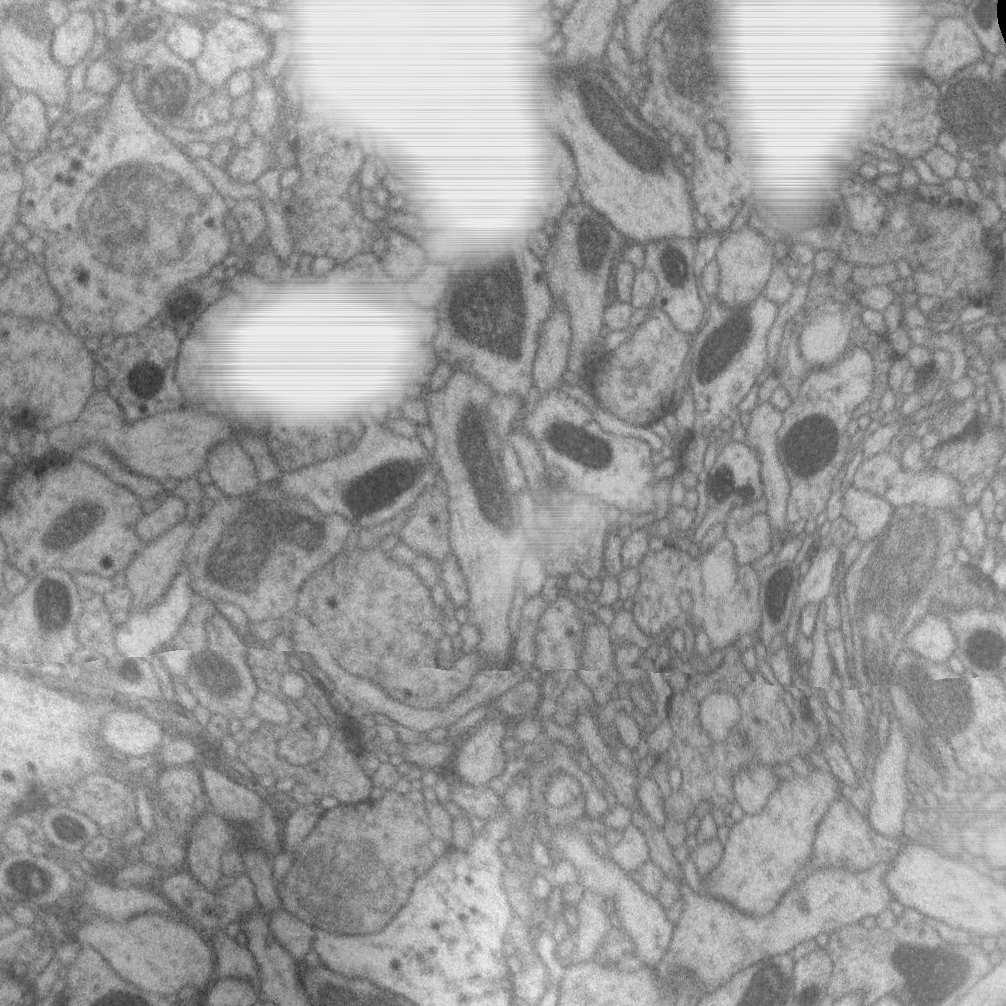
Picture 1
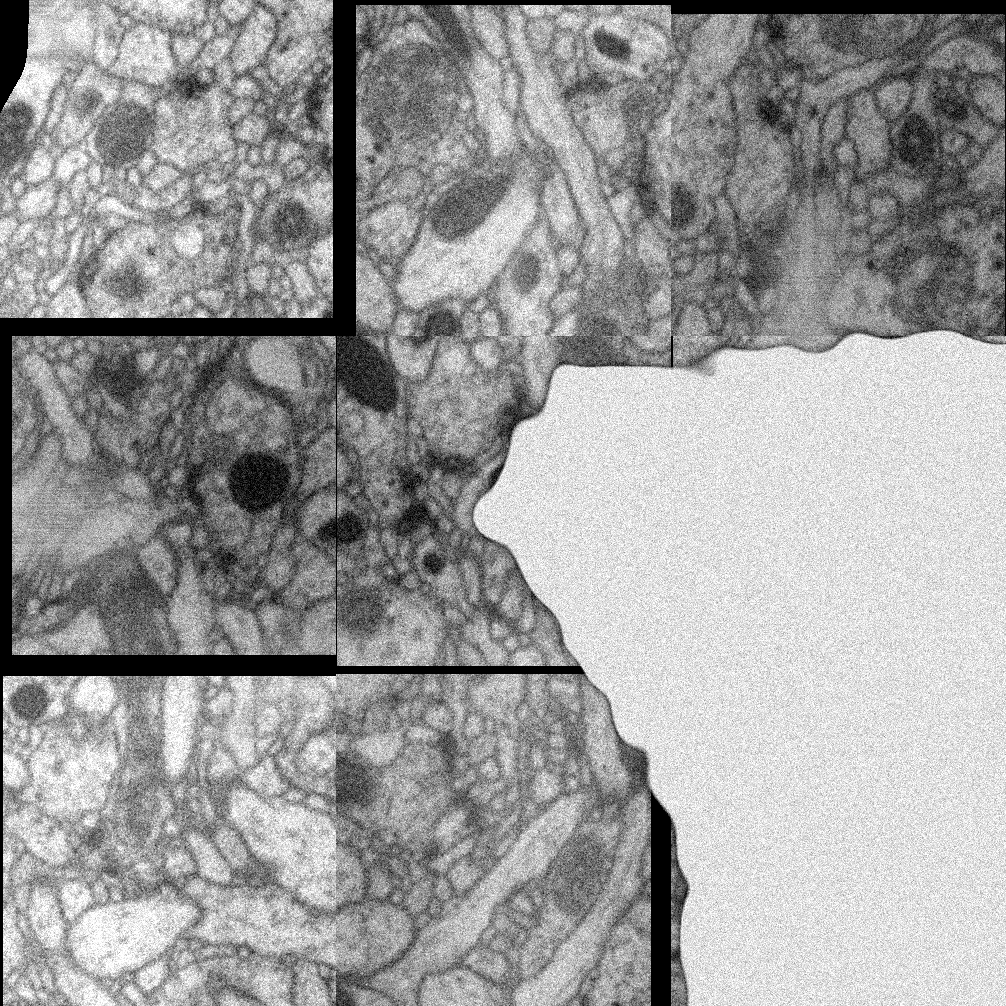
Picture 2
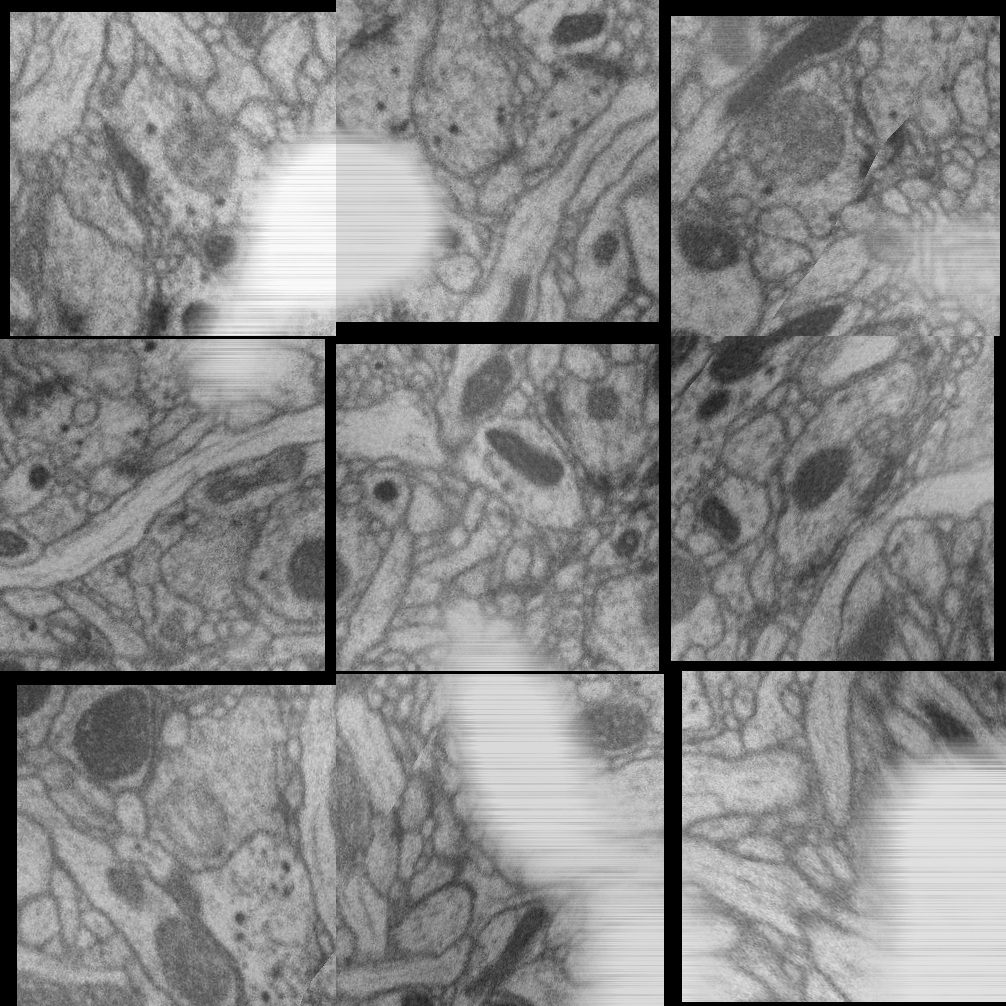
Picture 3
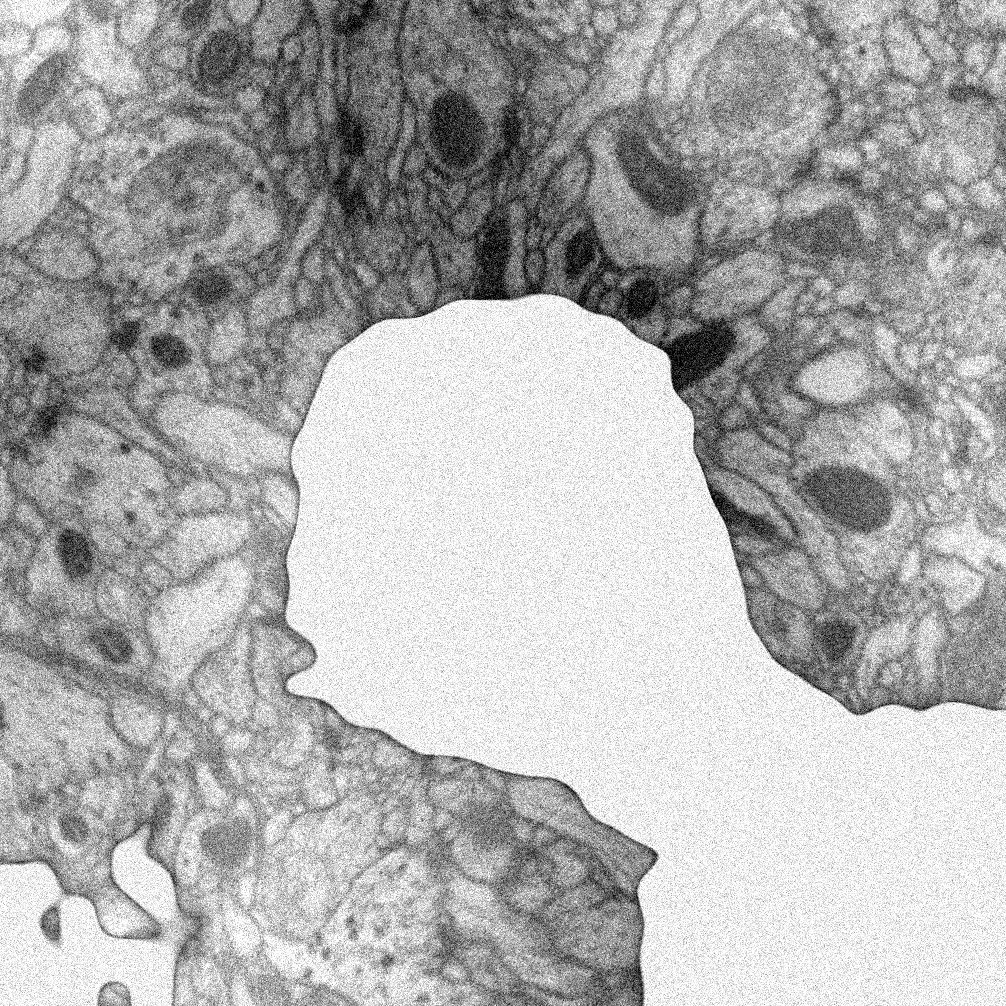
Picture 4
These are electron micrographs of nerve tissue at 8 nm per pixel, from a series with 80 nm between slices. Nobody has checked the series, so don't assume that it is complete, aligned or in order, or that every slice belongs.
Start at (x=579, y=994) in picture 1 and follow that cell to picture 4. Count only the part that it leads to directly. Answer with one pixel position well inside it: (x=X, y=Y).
(x=617, y=935)

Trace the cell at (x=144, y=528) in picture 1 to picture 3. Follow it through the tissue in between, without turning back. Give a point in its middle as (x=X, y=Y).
(x=179, y=418)

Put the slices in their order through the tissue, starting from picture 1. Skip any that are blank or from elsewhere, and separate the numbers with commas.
1, 4, 2, 3

